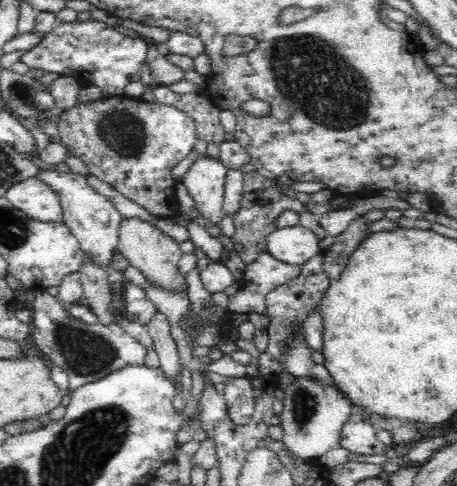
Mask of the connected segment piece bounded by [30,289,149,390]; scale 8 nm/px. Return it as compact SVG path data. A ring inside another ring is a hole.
M35 289L34 300L30 304L32 312L32 332L30 339L42 352L45 359L66 371L69 378L69 390L99 381L124 366L145 366L144 358L149 349L126 333L119 324L103 326L86 324L70 318L67 305L46 289Z

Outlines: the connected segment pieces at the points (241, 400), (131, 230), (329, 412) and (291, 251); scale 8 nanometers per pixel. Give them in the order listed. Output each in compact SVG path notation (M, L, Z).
M234 377L220 385L227 415L238 426L248 426L254 412L254 388L249 377Z
M137 217L122 218L117 250L129 260L130 265L137 268L138 272L142 273L155 287L171 290L171 292L187 290L186 275L182 275L178 271L178 261L183 254L180 243L174 241L172 237L147 221L142 221Z
M296 377L285 388L281 412L281 428L283 431L282 447L294 455L311 461L318 459L339 444L340 433L354 412L353 404L338 391L337 387L326 385L318 380Z
M298 224L272 231L267 236L267 251L282 262L302 266L321 250L316 233Z

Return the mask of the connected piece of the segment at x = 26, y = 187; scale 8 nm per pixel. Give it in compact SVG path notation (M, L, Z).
M36 177L13 185L5 194L16 208L43 223L62 223L64 208L54 190Z

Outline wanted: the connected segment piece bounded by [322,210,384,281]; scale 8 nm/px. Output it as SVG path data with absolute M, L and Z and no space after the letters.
M370 210L365 215L349 222L342 234L334 237L333 243L326 249L323 258L323 269L330 281L340 278L352 253L371 236L368 224L384 218L384 210Z

